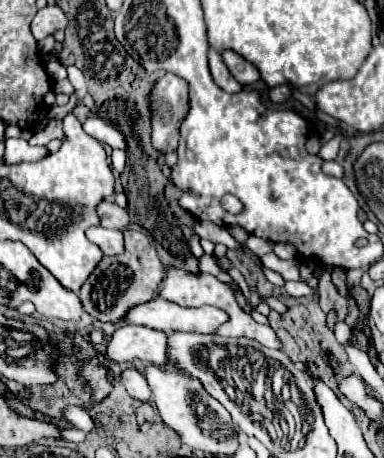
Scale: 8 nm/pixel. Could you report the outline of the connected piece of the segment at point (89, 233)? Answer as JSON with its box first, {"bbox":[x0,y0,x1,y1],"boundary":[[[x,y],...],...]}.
{"bbox":[86,226,124,256],"boundary":[[[92,226],[86,230],[86,238],[94,242],[106,256],[120,254],[124,250],[124,236],[120,230],[108,230],[102,226]]]}

